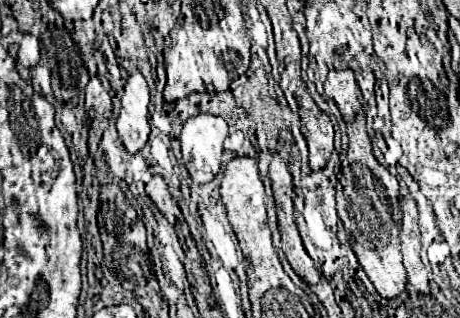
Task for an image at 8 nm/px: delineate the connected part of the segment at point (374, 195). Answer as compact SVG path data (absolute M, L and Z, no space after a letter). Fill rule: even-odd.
M331 69L325 81L325 93L337 103L349 135L349 161L353 169L345 169L345 183L351 189L343 189L345 199L339 201L339 217L345 223L345 231L349 235L349 243L359 259L359 265L375 285L377 293L385 299L397 297L407 283L405 267L401 263L401 207L399 207L399 183L397 179L377 163L371 151L371 139L367 137L365 101L357 85L355 73L351 69ZM357 165L357 167L355 167Z

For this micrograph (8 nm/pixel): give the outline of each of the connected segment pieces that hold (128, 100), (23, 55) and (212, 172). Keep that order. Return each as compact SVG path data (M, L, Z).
M135 71L123 89L121 115L117 119L119 137L129 153L137 153L149 137L149 87L145 77Z
M23 35L23 41L19 45L19 55L17 61L23 67L35 67L39 63L39 39L33 35Z
M199 113L183 123L179 135L181 153L183 163L195 183L209 183L219 173L227 135L227 121L209 113Z

